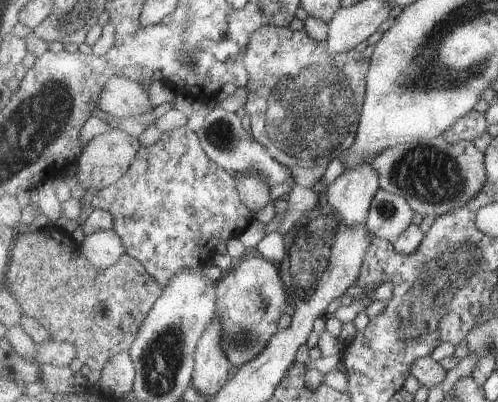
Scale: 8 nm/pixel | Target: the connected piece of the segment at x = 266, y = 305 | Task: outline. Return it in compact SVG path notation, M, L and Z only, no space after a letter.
M251 256L238 261L234 268L217 282L218 312L222 324L222 347L233 367L241 368L257 358L270 343L271 337L278 331L279 318L285 314L289 304L286 287L281 281L278 263L261 256Z

